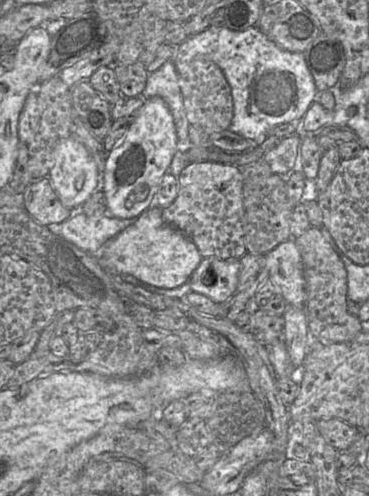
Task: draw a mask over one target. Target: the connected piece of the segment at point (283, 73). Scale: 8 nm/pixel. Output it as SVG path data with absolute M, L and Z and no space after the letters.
M210 26L199 34L187 37L175 47L175 53L171 59L178 74L185 73L191 60L197 55L204 55L212 60L221 69L229 83L233 99L233 118L228 129L242 137L255 140L259 144L266 139L272 128L303 119L312 103L317 100L318 91L303 53L289 52L279 48L257 26L243 31L231 30L227 26Z

